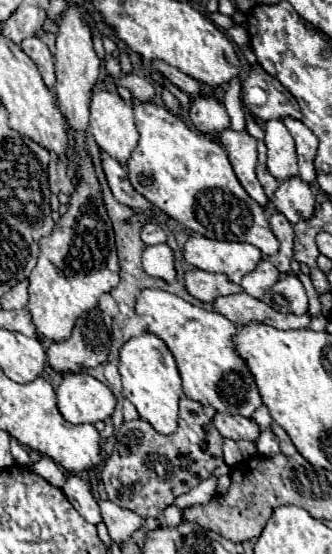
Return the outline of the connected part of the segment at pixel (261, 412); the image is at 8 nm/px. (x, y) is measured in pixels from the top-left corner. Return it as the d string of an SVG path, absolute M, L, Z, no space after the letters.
M260 406L260 408L254 412L252 420L260 426L260 430L270 428L270 424L272 424L272 416L270 416L270 412L268 412L268 408L266 408L266 406Z

